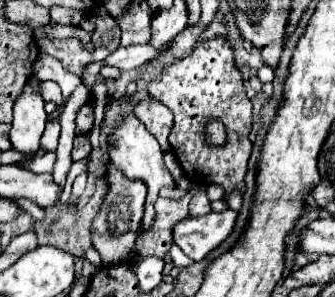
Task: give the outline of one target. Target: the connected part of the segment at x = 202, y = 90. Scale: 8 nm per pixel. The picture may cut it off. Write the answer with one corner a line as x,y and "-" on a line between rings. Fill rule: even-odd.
222,37
202,41
192,55
168,65
164,73
148,85
148,91
174,113
174,127
168,141
186,177
196,185
220,185
226,193
238,191
244,195
244,177
248,173
248,159
252,153
252,103
242,85
242,75
234,65
228,41
-
210,119
218,119
226,127
228,141
222,147
206,143
204,129

